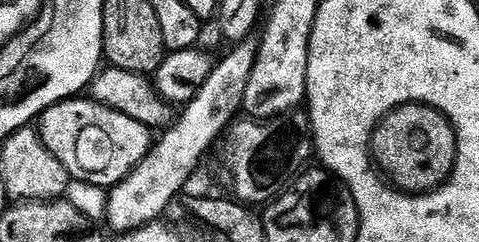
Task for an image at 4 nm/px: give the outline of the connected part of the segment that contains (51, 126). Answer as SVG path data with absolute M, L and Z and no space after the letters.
M74 98L51 106L39 117L39 131L47 150L63 162L74 181L106 190L127 178L151 149L149 128L92 98Z

